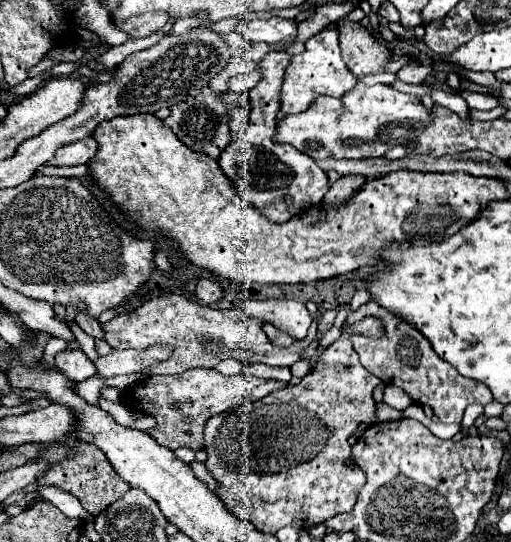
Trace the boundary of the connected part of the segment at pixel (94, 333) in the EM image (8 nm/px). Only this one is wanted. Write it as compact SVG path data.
M77 314L77 316L75 316L75 322L77 322L77 324L83 328L83 332L89 334L91 338L99 338L99 340L103 340L103 330L101 330L101 326L99 326L97 320L93 320L93 318L85 318L85 314Z

